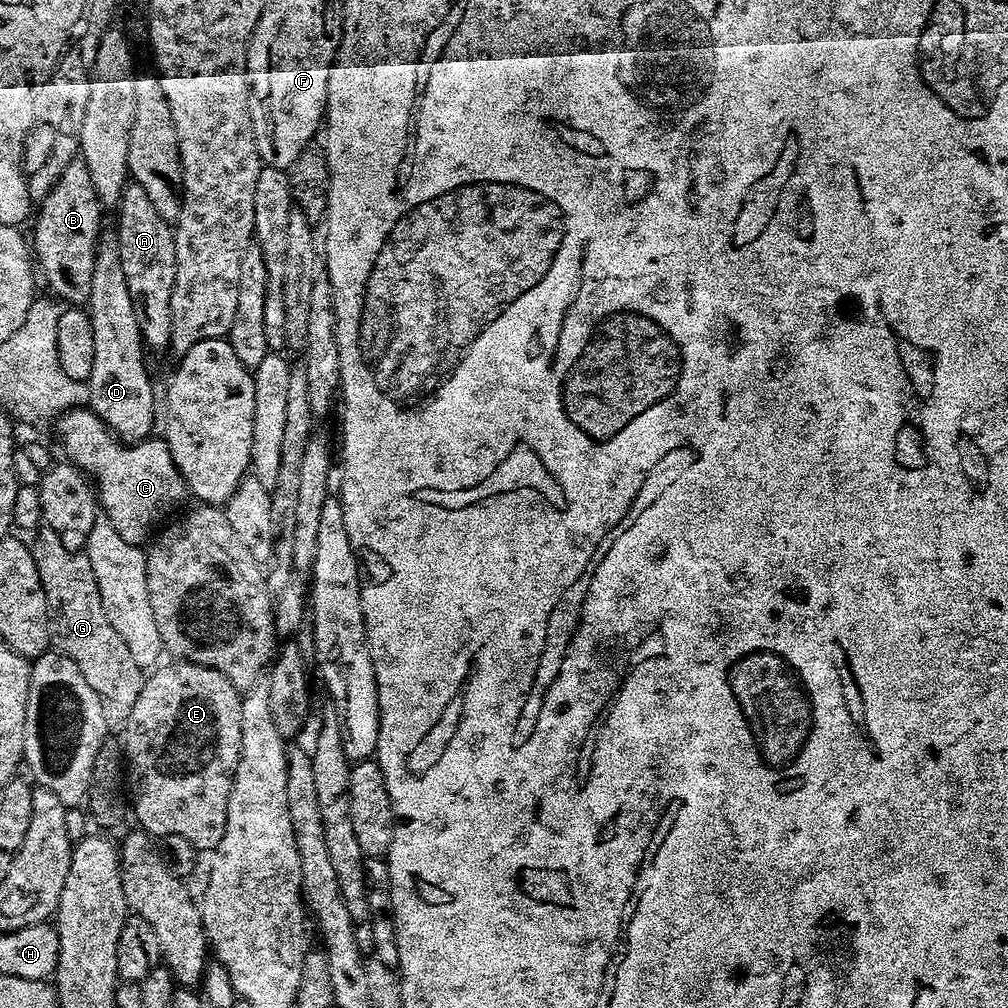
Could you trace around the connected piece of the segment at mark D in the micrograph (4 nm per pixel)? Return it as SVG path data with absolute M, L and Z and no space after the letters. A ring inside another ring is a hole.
M101 231L100 243L96 245L94 258L94 278L90 278L90 294L86 311L94 330L94 370L90 370L87 380L88 403L92 413L125 442L135 442L153 435L152 423L157 423L156 392L152 389L152 380L148 377L148 368L144 365L146 345L140 338L138 318L134 318L134 302L130 302L130 289L126 286L126 274L122 274L120 257L120 238L115 231Z

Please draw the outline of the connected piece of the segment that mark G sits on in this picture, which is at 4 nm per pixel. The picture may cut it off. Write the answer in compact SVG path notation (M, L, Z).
M47 526L35 529L33 536L36 537L30 540L30 547L34 566L38 566L42 590L46 590L51 643L70 657L78 670L82 670L86 682L90 682L94 694L98 694L102 702L109 729L123 729L130 718L130 710L134 710L134 702L138 702L138 694L146 679L145 669L134 662L126 642L122 642L118 630L114 630L110 618L106 618L102 594L98 594L98 582L88 553L83 550L71 552L64 545L67 544L65 537Z

